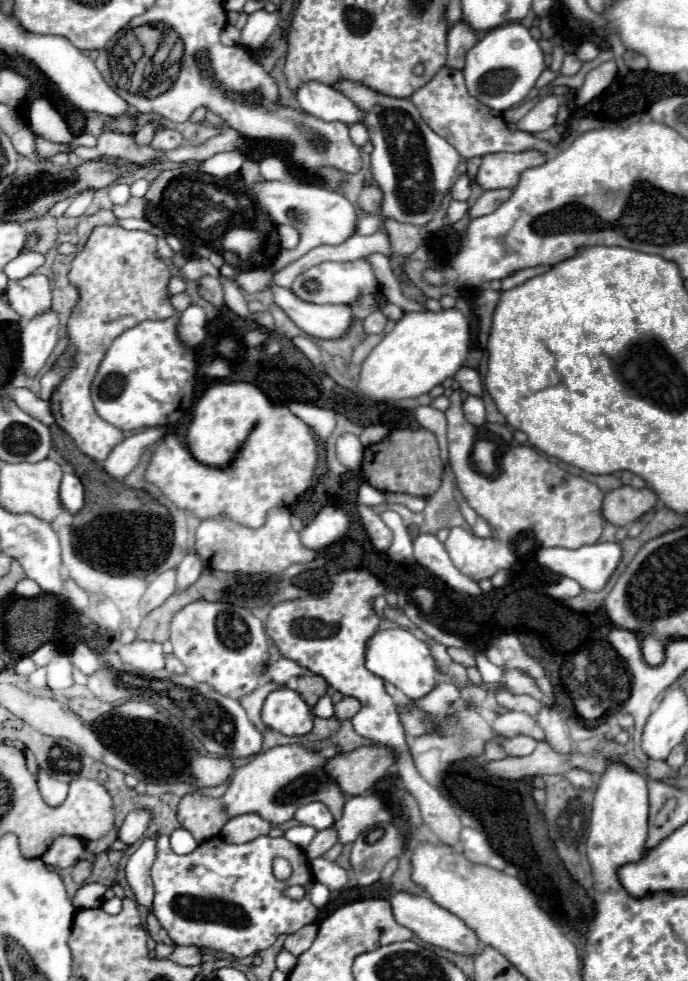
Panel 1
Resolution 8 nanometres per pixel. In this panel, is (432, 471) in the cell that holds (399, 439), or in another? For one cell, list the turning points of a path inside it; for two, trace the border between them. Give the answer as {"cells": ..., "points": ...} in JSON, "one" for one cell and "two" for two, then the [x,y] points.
{"cells":"one","points":[[419,452]]}

